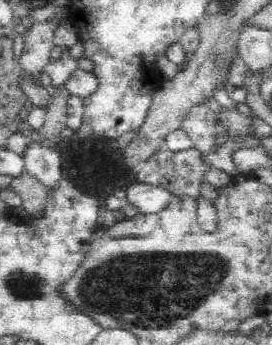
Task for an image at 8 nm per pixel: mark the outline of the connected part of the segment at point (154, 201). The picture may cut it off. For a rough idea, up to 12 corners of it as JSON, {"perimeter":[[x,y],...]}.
{"perimeter":[[139,181],[127,187],[126,204],[139,213],[161,211],[171,188]]}

